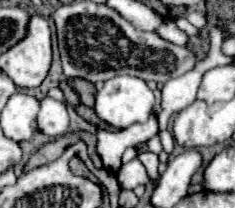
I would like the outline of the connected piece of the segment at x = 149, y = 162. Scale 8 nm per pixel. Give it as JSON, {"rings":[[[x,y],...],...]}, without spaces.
{"rings":[[[144,144],[142,146],[138,146],[140,148],[140,154],[138,154],[138,158],[140,158],[140,162],[144,164],[144,168],[148,170],[148,174],[150,174],[150,178],[153,181],[154,187],[156,187],[156,181],[159,178],[158,172],[158,156],[156,154],[150,154],[150,152],[146,152],[144,148]]]}

